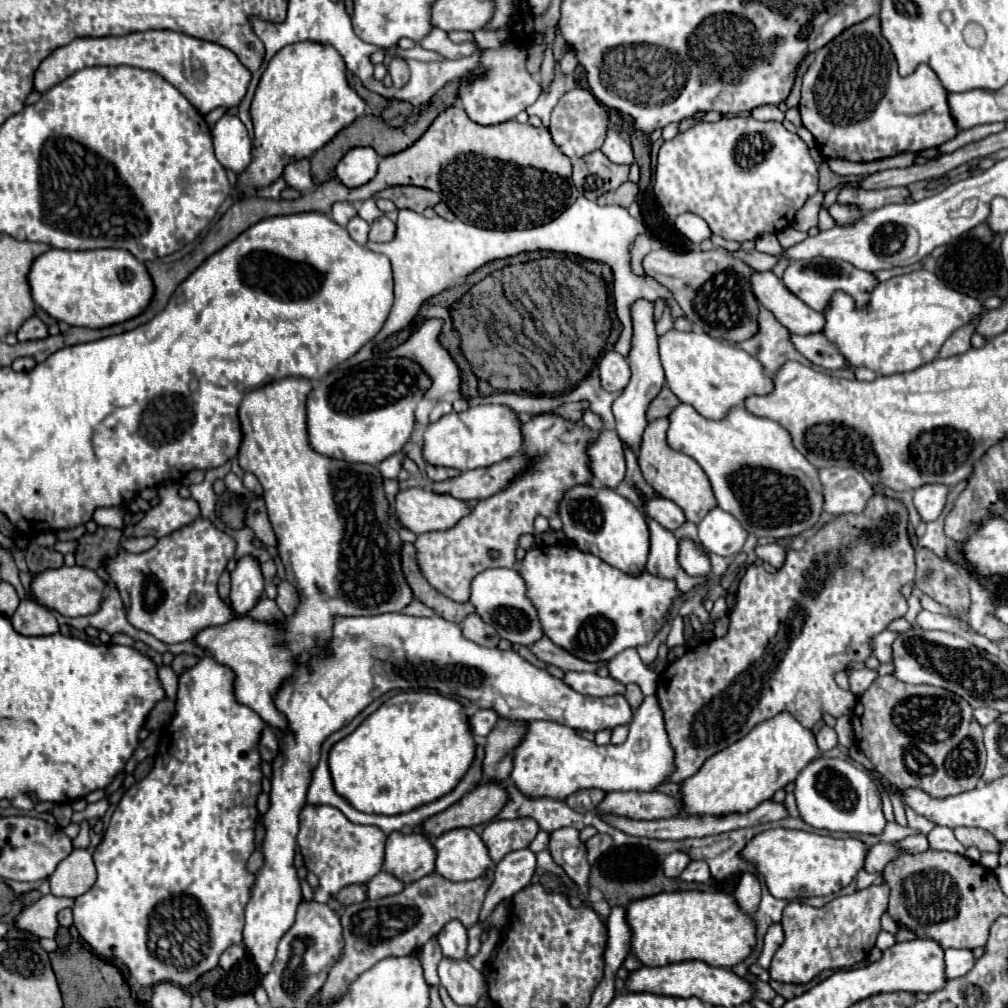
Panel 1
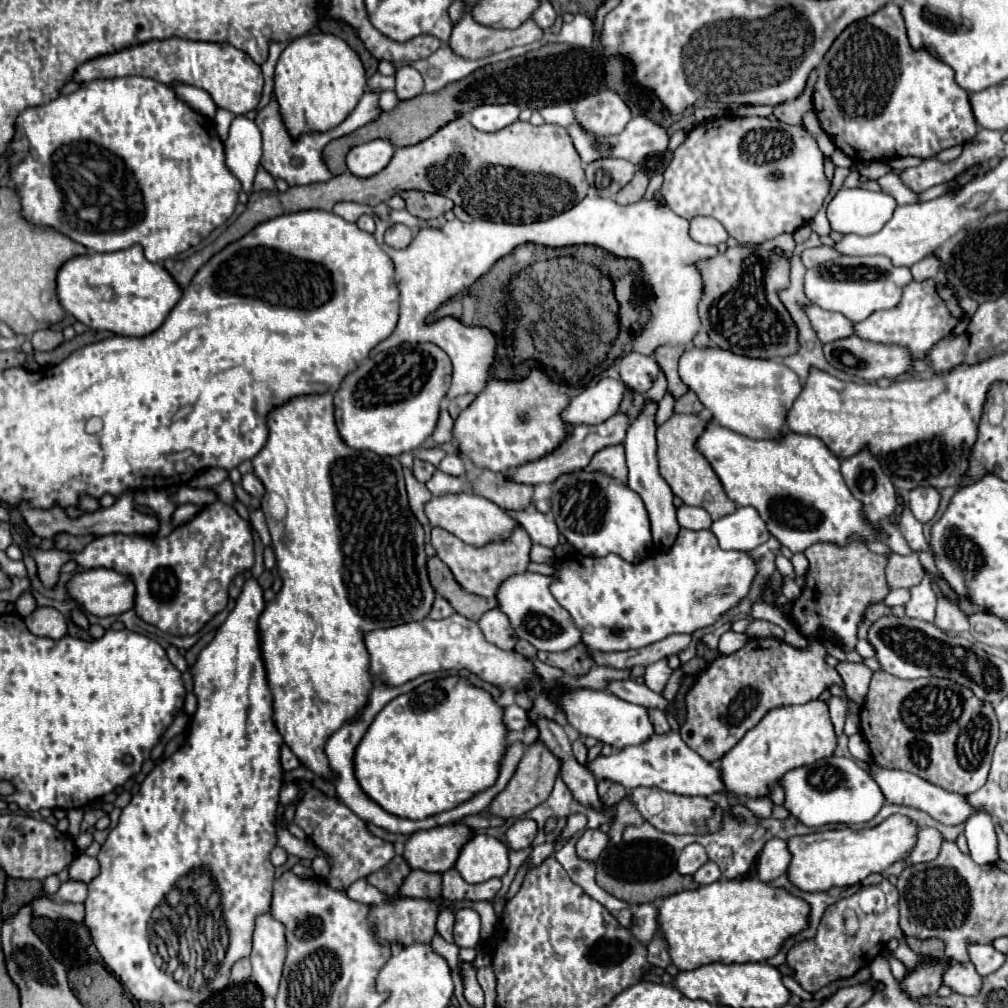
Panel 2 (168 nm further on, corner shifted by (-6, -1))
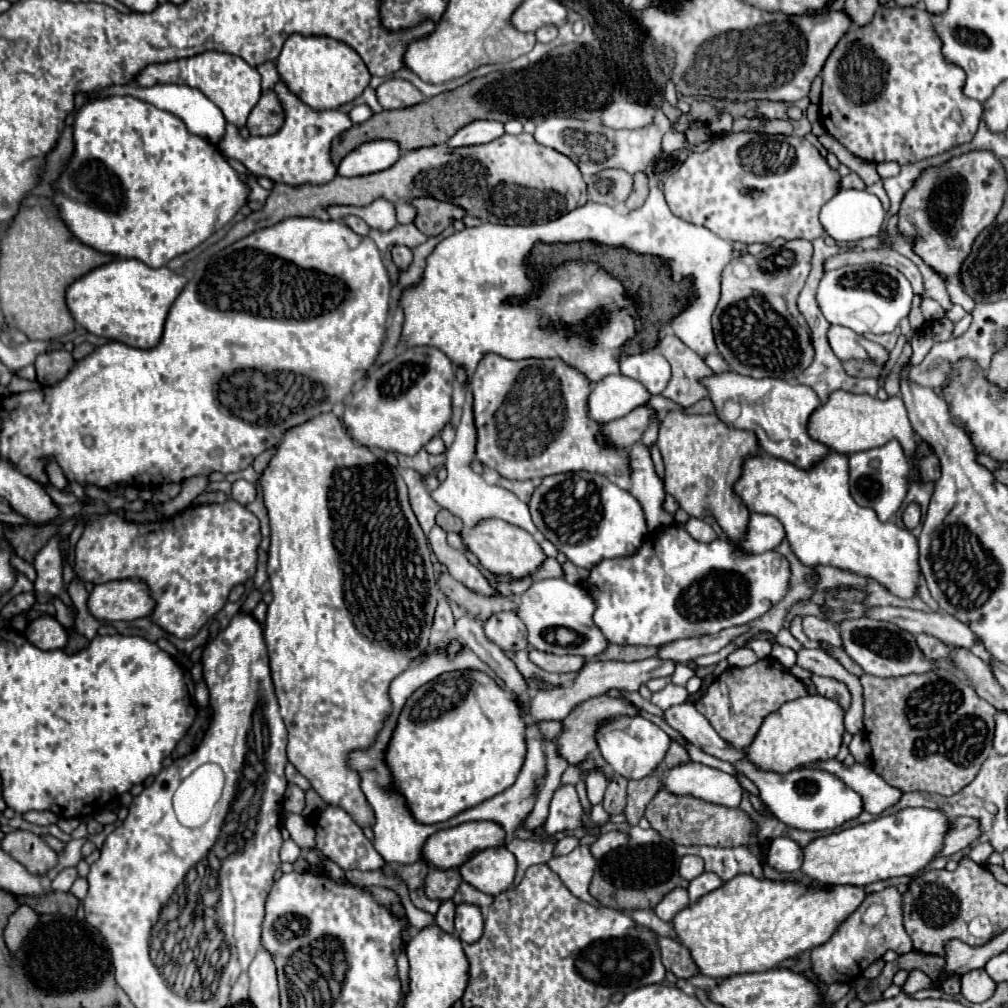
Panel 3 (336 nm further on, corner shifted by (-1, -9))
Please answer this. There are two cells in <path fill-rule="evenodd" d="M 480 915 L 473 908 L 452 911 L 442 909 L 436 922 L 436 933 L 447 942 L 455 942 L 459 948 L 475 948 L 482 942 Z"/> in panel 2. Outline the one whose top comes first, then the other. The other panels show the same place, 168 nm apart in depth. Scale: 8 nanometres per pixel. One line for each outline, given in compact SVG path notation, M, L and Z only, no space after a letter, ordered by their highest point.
M473 908L454 911L453 938L459 948L475 948L482 942L480 935L480 915Z
M442 909L439 913L438 920L436 922L436 933L441 935L447 942L454 942L453 927L454 927L454 911L450 909Z

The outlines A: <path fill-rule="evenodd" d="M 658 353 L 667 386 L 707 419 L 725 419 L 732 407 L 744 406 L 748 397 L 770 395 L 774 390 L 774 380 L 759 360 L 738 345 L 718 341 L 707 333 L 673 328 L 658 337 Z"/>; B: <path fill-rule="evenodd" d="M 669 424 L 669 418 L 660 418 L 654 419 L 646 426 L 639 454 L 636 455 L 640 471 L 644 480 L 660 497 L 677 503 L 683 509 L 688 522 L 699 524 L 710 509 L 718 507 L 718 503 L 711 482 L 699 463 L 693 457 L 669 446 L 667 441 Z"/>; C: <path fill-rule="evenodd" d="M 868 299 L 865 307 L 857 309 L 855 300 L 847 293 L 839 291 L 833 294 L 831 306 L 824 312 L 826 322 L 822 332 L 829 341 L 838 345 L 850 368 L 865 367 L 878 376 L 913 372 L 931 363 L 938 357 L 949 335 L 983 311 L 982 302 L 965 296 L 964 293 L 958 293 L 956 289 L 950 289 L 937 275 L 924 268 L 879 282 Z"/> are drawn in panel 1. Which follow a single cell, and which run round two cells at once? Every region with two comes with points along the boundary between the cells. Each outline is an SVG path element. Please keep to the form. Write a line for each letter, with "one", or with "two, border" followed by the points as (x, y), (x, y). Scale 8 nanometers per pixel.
A: one
B: one
C: one

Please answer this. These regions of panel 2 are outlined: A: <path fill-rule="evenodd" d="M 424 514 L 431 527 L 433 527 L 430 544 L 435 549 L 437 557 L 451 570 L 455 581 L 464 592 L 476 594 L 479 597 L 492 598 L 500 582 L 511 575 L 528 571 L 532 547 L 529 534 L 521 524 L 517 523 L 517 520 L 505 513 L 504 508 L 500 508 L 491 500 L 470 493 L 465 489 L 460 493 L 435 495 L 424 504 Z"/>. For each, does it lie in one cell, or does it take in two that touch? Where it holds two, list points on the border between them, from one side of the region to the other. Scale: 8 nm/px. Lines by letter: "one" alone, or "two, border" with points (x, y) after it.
A: two, border (517, 523), (506, 537), (478, 546), (467, 543), (445, 529), (433, 529)

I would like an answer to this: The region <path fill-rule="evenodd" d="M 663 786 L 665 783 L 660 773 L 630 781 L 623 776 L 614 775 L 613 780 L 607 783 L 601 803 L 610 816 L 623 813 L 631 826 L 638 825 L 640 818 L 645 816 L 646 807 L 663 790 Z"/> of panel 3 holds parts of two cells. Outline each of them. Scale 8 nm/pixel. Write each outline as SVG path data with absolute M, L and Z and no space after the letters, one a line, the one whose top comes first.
M660 773L650 775L641 780L630 780L627 786L627 804L623 814L627 822L638 825L640 818L645 816L645 810L656 794L663 790L663 783Z
M614 775L613 780L607 783L606 793L601 803L610 816L622 814L625 811L628 783L627 778L619 775Z

